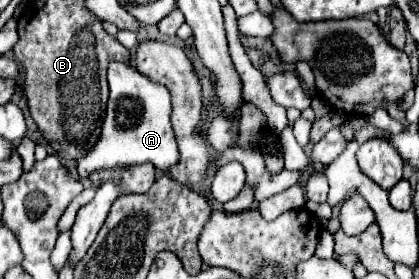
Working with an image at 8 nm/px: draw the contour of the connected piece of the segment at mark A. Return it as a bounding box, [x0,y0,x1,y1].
[78,62,180,178]

